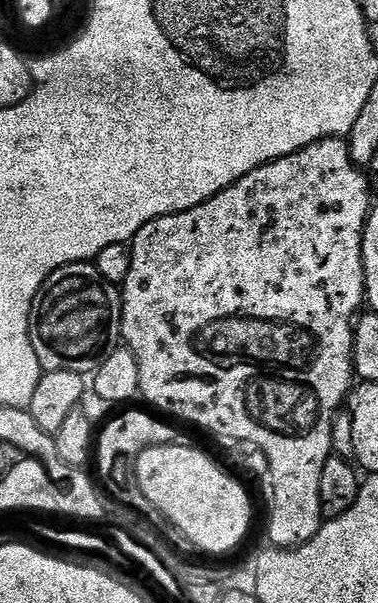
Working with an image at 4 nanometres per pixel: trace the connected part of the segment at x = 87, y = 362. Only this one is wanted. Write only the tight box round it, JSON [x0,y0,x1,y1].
[30,262,122,377]

